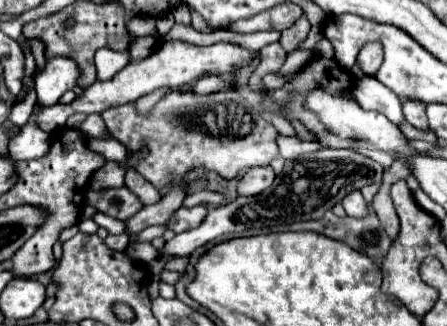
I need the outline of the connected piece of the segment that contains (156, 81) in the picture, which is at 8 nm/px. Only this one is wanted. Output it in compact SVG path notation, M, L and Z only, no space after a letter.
M172 40L172 42L164 42L160 44L148 58L140 60L140 62L130 62L126 68L122 68L112 80L106 82L94 82L90 88L86 88L82 92L82 96L78 96L72 104L62 106L62 104L54 104L52 108L46 108L40 116L38 116L38 124L44 132L54 132L58 128L62 128L68 120L68 116L76 114L76 112L84 112L84 114L94 114L94 112L104 112L112 106L122 106L128 102L134 102L136 98L154 92L162 86L180 86L180 84L194 84L198 80L198 76L202 76L204 72L210 72L214 76L218 74L228 74L232 72L232 68L242 66L246 62L250 62L252 58L256 58L256 52L244 50L240 46L228 44L228 42L218 42L214 46L196 46L184 40Z

